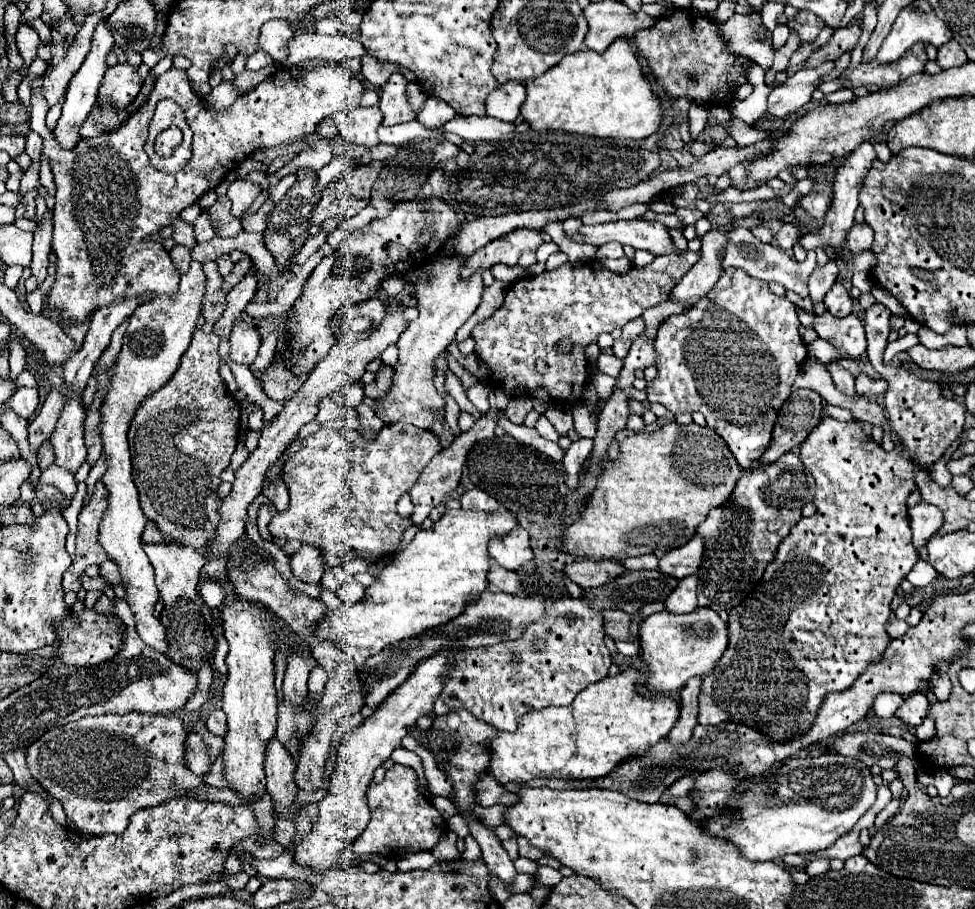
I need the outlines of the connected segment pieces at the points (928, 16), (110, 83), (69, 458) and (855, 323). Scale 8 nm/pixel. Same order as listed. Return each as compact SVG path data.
M909 3L903 7L885 37L877 61L879 63L891 63L897 61L911 45L919 41L927 41L935 47L941 47L951 39L951 31L945 27L945 23L935 15L935 11L923 11L917 5Z
M123 63L107 69L103 77L103 85L99 87L99 101L107 97L111 105L119 105L119 109L125 109L141 91L141 79L137 75L137 69Z
M81 393L71 395L51 435L55 463L63 469L71 469L71 473L77 473L87 455L83 443L83 421L85 421L85 409L81 403Z
M825 311L823 315L815 315L813 329L821 339L829 341L851 359L859 359L867 349L863 321L855 315L847 315L839 319L833 317L829 311Z

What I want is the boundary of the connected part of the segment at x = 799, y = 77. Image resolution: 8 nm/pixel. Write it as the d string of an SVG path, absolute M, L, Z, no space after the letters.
M823 63L815 69L801 67L793 75L787 77L785 83L777 85L767 99L767 119L781 119L805 103L811 101L811 93L817 89L821 83L821 77L833 69L833 63Z

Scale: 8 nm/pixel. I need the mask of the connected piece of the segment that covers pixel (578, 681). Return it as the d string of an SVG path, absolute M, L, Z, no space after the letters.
M559 599L545 601L545 613L537 623L531 623L523 635L515 641L503 641L489 647L463 649L455 653L455 669L447 673L443 693L433 705L433 713L443 717L451 711L465 709L479 721L493 725L499 731L515 731L517 719L529 711L539 711L551 705L571 705L575 695L587 685L607 677L611 655L603 641L603 617L597 609L591 609L587 599Z

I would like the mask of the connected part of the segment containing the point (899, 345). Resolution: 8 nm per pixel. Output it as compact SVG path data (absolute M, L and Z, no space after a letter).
M908 333L902 338L888 343L883 355L885 365L890 364L889 362L892 360L893 356L896 355L896 353L907 351L907 349L910 349L917 344L919 344L917 334L912 333Z

